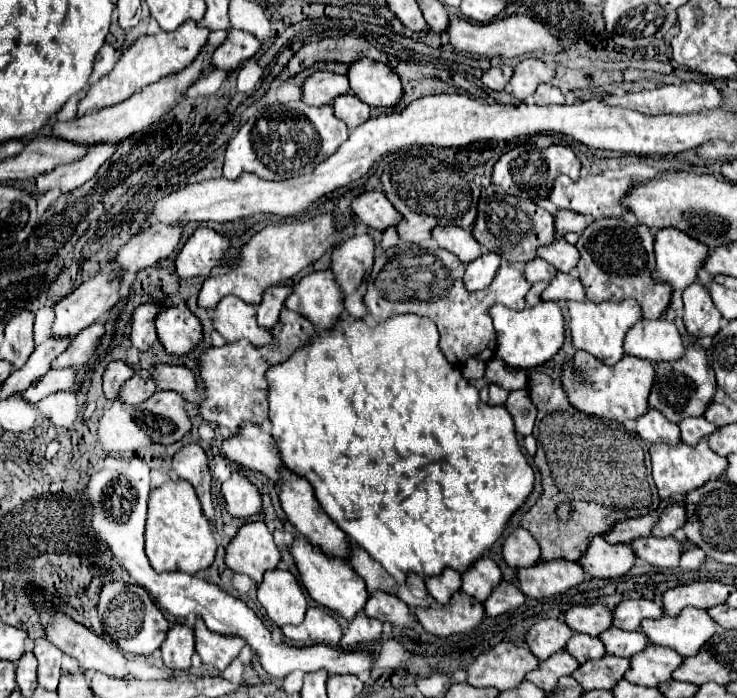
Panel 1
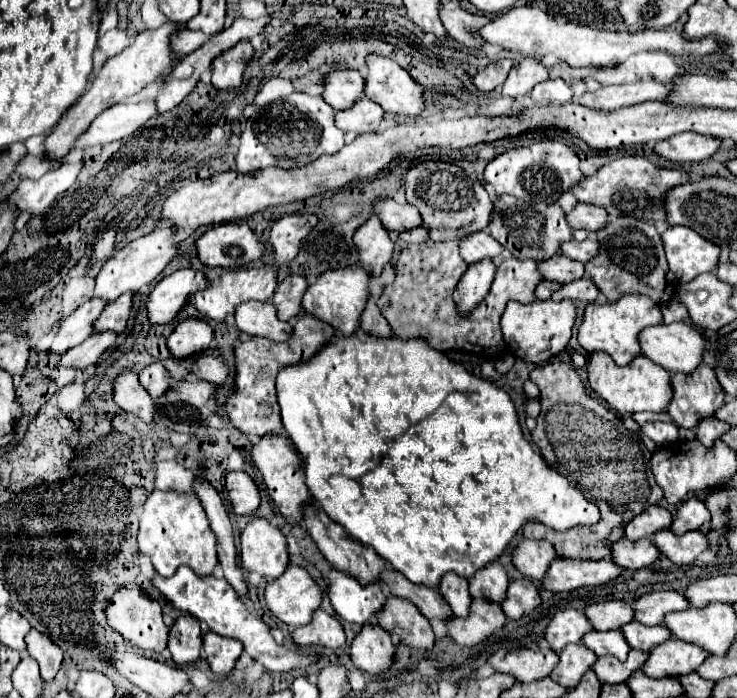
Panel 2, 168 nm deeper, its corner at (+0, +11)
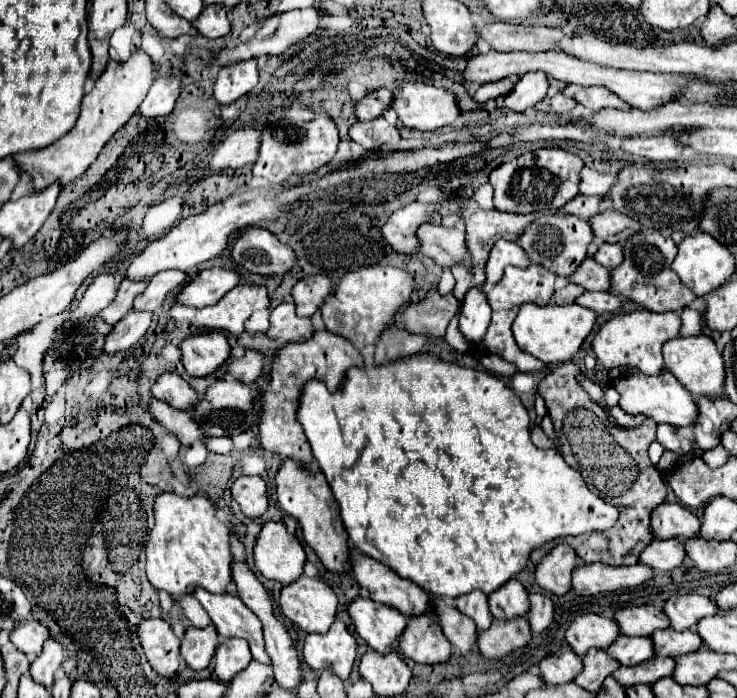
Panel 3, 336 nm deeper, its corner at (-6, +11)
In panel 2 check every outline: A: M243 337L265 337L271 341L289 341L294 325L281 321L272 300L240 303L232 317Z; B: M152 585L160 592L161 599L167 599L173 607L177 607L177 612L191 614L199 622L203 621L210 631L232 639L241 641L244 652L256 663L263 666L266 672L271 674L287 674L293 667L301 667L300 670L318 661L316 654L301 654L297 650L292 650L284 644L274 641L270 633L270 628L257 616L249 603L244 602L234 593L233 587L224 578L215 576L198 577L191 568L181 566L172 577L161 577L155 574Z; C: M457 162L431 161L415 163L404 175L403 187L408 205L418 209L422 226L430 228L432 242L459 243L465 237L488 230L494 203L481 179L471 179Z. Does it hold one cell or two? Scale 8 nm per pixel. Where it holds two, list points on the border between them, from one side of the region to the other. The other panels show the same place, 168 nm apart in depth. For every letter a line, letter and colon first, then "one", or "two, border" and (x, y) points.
A: one
B: one
C: one

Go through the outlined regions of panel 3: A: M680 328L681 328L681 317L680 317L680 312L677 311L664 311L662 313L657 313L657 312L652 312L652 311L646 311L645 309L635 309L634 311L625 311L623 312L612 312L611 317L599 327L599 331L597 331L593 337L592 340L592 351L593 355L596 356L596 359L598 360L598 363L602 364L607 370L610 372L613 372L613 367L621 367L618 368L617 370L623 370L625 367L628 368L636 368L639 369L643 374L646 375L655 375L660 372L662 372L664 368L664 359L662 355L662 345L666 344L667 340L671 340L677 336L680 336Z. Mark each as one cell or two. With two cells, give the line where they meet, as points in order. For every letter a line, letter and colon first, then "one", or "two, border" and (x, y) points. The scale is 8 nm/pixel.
A: one

